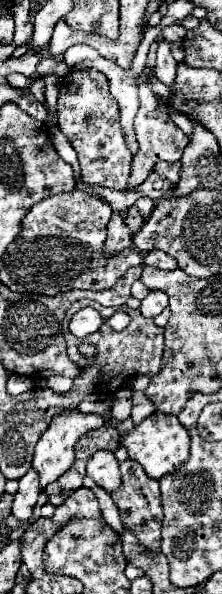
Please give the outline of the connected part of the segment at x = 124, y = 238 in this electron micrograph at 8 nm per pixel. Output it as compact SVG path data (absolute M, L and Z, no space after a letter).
M126 211L112 215L112 219L108 223L108 237L104 243L106 255L114 255L114 253L120 253L120 251L132 247L132 233L128 231L124 217L126 217Z

